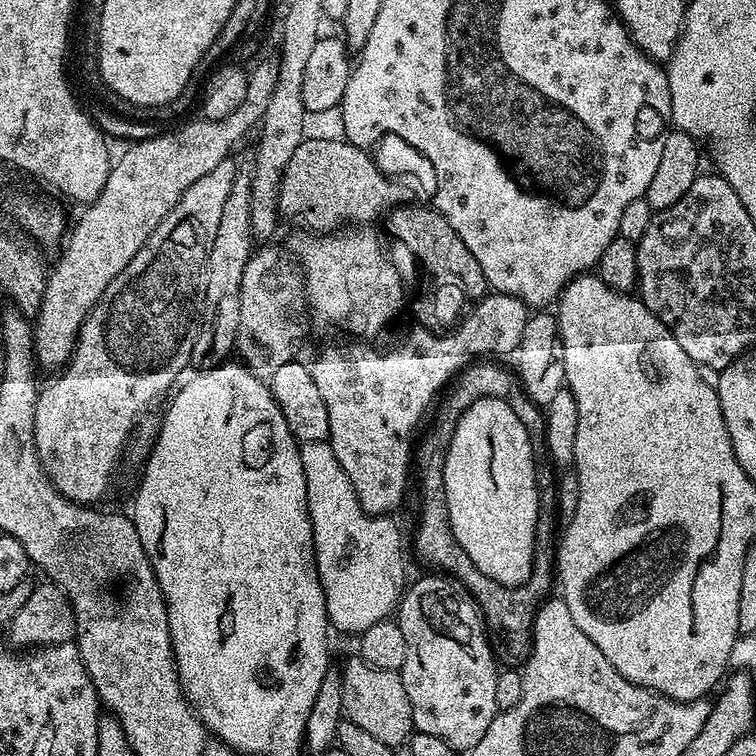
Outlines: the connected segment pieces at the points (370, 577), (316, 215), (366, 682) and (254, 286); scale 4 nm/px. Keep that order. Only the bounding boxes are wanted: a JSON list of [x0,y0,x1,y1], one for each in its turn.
[[300,440,406,632],[278,138,425,234],[339,658,414,748],[235,246,306,378]]

